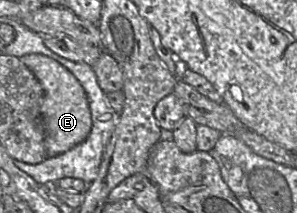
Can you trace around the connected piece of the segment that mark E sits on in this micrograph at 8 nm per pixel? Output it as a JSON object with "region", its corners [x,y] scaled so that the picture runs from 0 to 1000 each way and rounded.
{"region":[[[94,254],[64,277],[145,413],[135,526],[152,596],[148,676],[162,742],[212,723],[286,662],[310,606],[310,549],[290,432],[256,362],[189,282],[138,254]]]}

